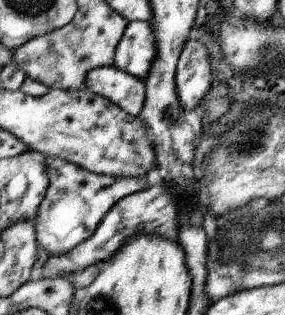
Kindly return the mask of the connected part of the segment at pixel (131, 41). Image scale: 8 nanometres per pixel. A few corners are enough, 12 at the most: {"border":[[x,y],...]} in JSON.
{"border":[[147,21],[128,22],[115,66],[145,80],[158,46]]}

